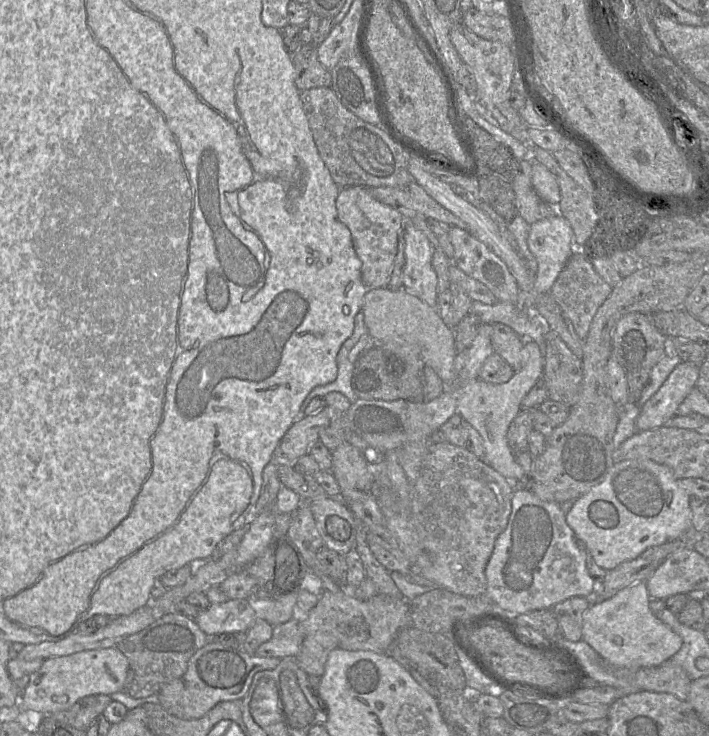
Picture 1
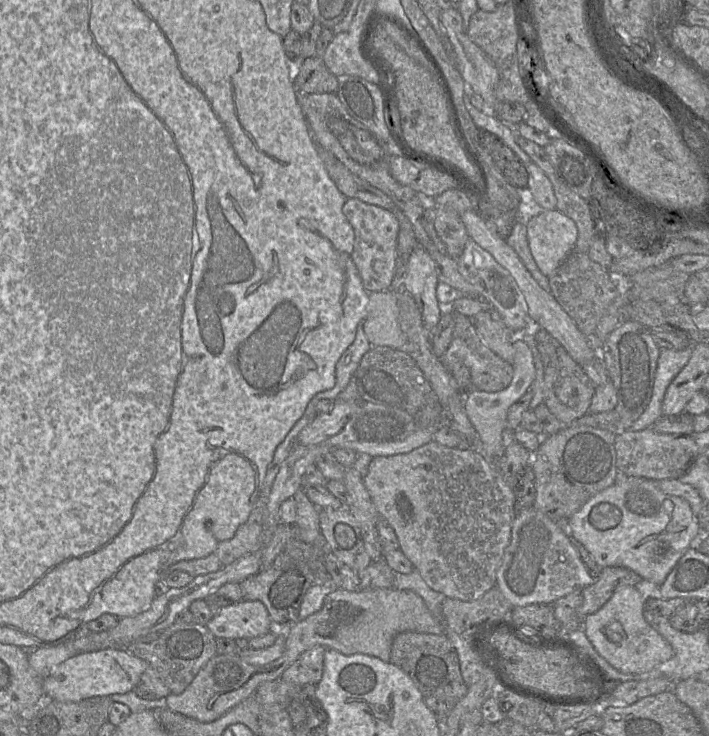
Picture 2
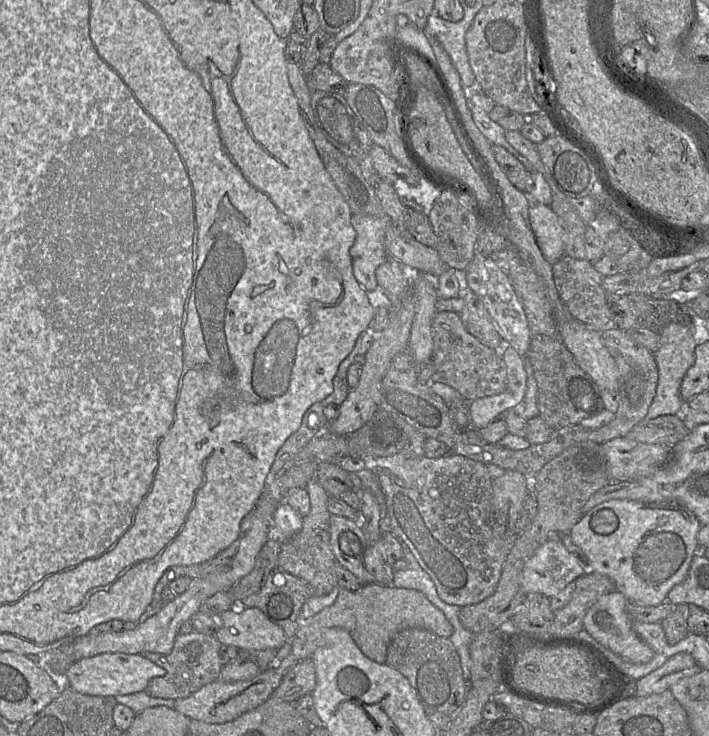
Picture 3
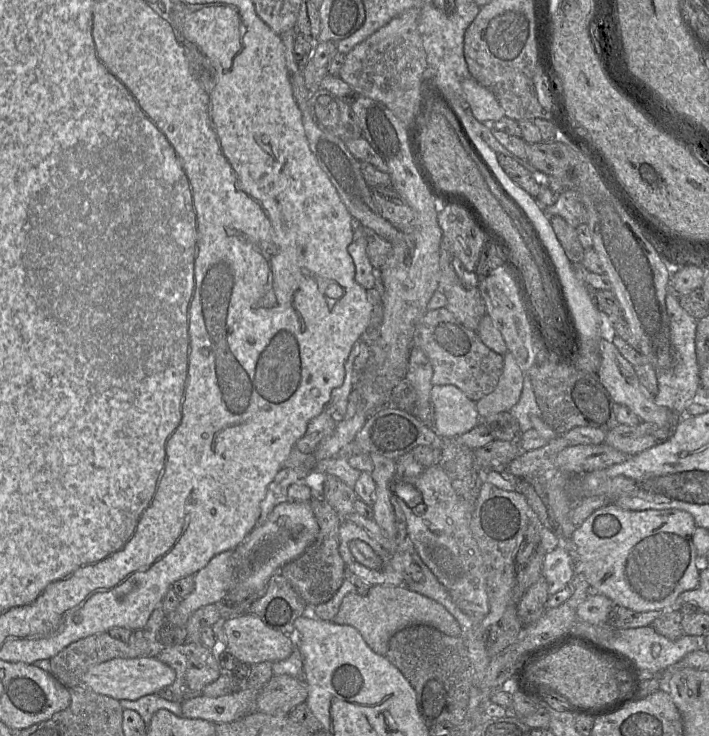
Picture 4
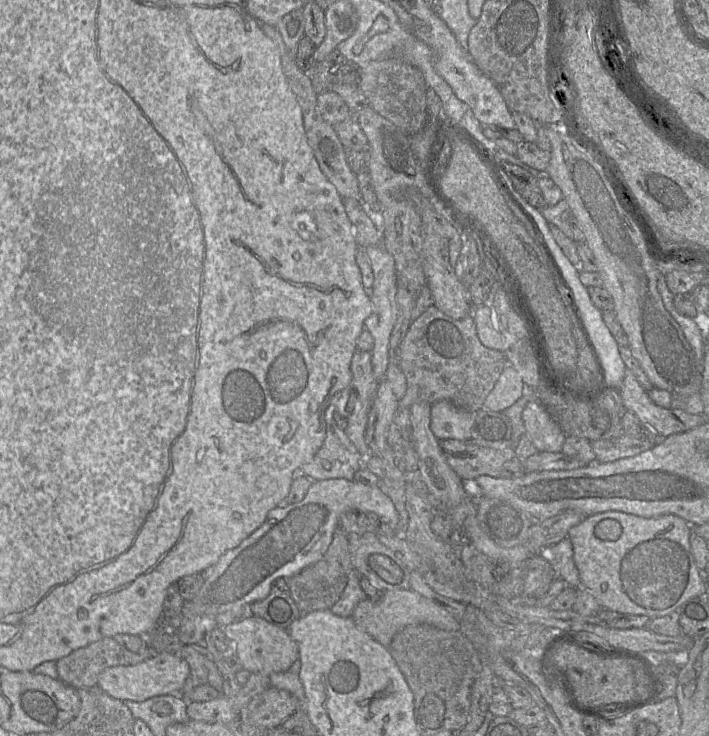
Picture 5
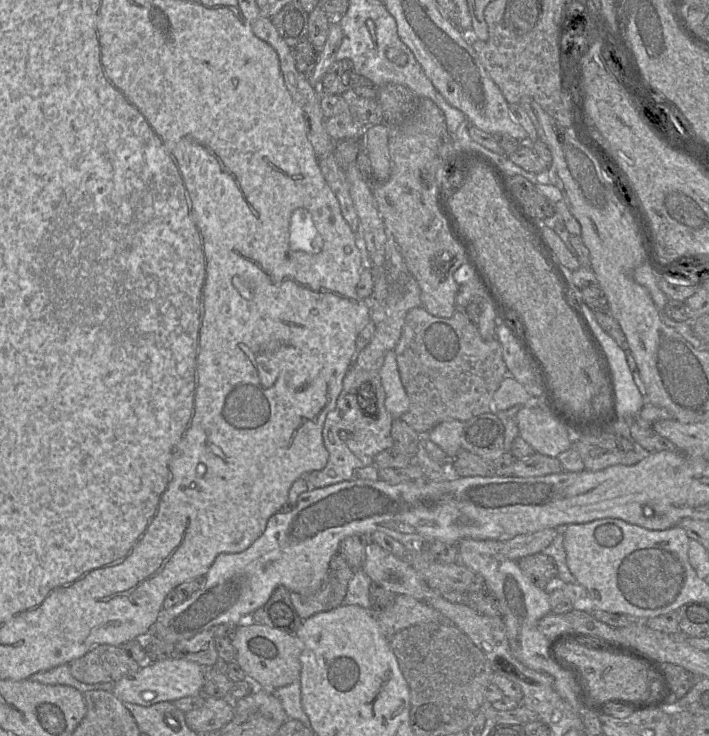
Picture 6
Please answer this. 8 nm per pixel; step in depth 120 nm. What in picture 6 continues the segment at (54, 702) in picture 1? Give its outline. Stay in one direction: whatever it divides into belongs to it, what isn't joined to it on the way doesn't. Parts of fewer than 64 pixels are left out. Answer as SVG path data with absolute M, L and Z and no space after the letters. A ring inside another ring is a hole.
M179 658L146 662L131 675L124 676L114 683L112 693L122 702L150 706L161 701L173 702L183 697L202 693L202 666Z

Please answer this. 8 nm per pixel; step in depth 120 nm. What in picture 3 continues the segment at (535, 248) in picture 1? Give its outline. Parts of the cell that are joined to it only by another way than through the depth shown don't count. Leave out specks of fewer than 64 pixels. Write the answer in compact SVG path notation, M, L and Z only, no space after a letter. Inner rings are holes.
M531 204L529 220L536 243L545 260L550 264L554 264L565 256L563 227L550 206Z

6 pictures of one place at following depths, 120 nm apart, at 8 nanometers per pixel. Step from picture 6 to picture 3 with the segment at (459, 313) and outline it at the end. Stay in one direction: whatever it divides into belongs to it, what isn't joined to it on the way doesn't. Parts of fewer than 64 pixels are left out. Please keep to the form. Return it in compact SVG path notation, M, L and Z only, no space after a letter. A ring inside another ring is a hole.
M437 312L432 321L435 372L431 382L441 382L461 393L468 401L503 393L507 388L507 367L502 351L484 345L463 325L460 314Z

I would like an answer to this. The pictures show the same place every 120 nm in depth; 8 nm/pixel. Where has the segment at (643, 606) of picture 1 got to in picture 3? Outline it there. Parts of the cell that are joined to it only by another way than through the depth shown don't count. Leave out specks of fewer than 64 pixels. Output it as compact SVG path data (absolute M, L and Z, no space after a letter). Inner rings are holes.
M612 590L602 595L587 611L584 630L598 643L632 663L647 663L653 657L652 648L634 631L633 619L627 613L628 599L619 591Z

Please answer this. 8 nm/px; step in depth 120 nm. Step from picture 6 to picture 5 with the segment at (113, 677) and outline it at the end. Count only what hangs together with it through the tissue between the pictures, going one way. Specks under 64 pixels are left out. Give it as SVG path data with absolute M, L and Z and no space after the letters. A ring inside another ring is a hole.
M109 637L74 650L56 661L56 666L62 682L80 689L97 686L99 675L106 668L137 665L151 655L147 643L140 652L131 652Z

